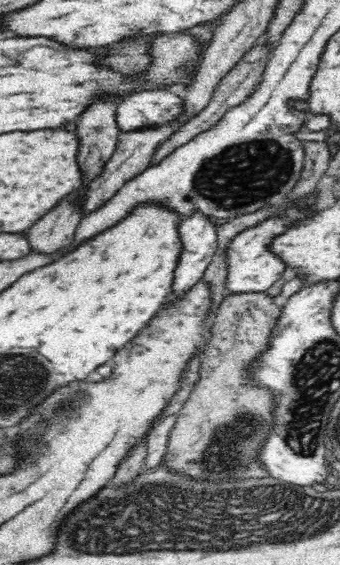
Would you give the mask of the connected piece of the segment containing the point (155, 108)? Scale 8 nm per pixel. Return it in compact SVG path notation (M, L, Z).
M167 89L143 90L117 104L116 114L123 133L160 128L184 114L184 99Z

